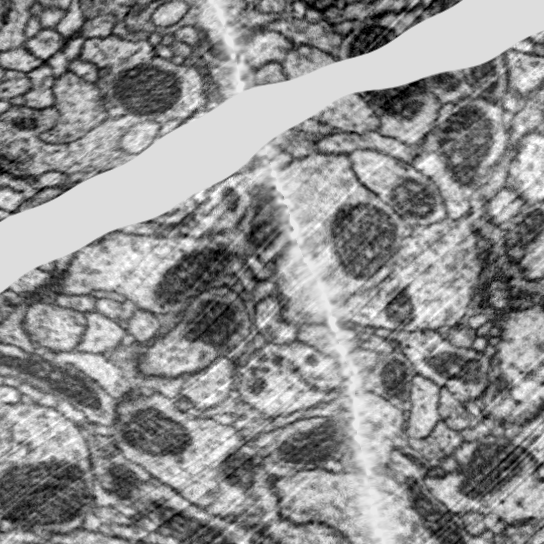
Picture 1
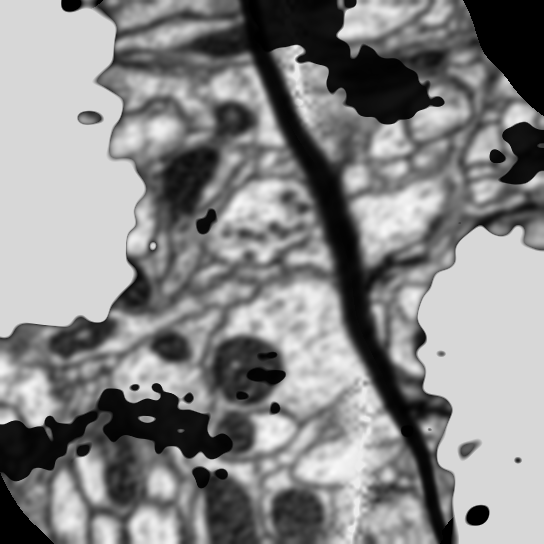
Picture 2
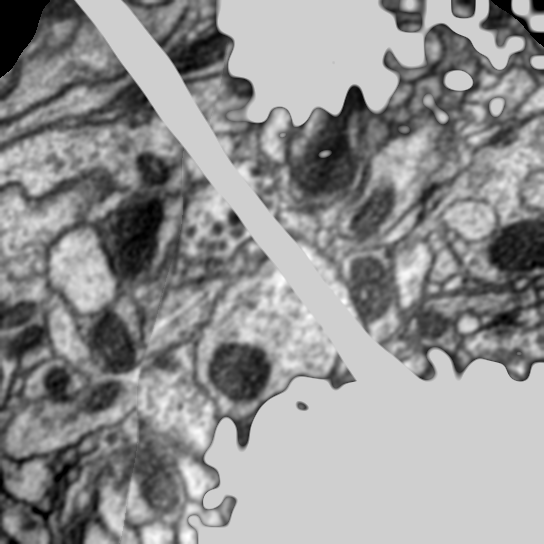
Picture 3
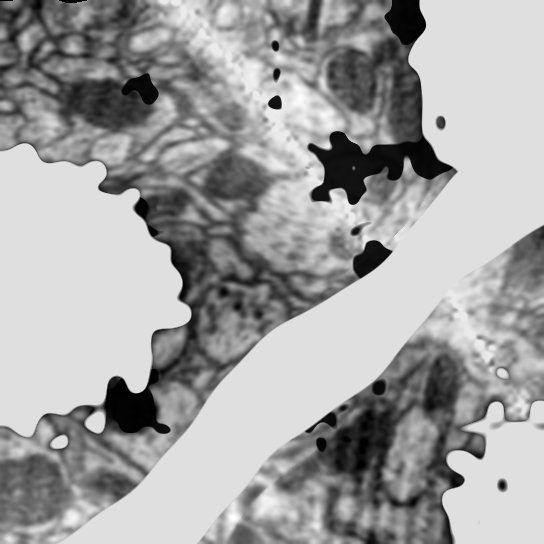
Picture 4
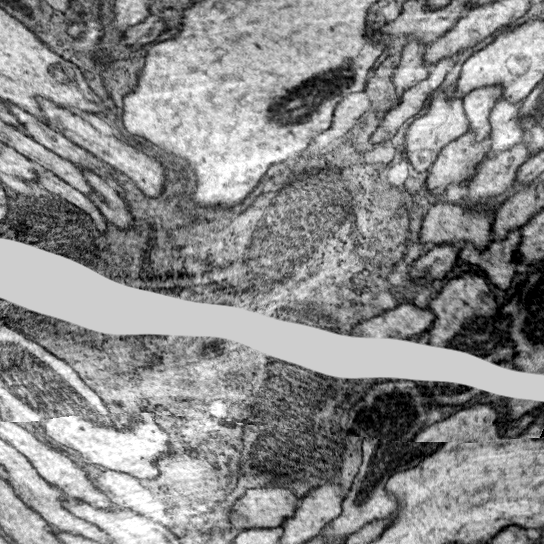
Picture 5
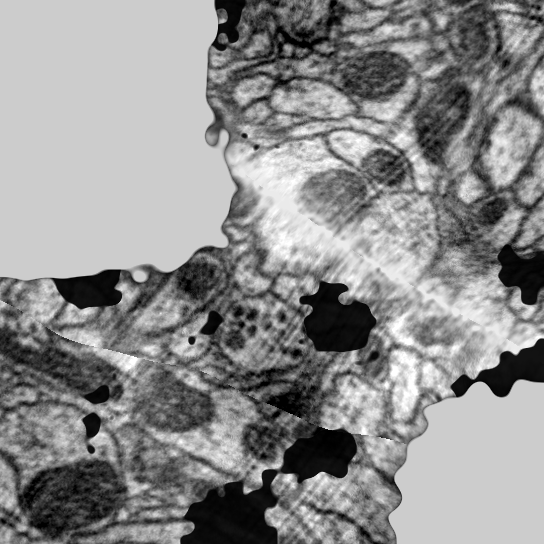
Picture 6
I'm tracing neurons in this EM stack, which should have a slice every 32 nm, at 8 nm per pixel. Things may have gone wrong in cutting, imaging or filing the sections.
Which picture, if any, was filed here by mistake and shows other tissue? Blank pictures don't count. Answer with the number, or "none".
5

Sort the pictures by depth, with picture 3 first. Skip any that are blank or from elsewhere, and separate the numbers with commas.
3, 4, 2, 1, 6

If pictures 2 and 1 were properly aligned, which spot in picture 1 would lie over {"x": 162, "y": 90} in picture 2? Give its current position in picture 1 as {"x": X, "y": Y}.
{"x": 283, "y": 527}

